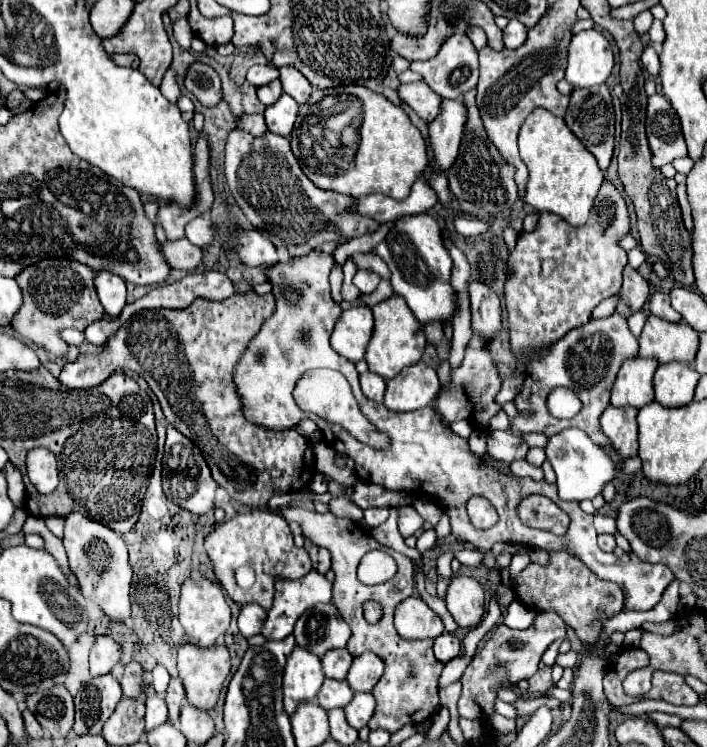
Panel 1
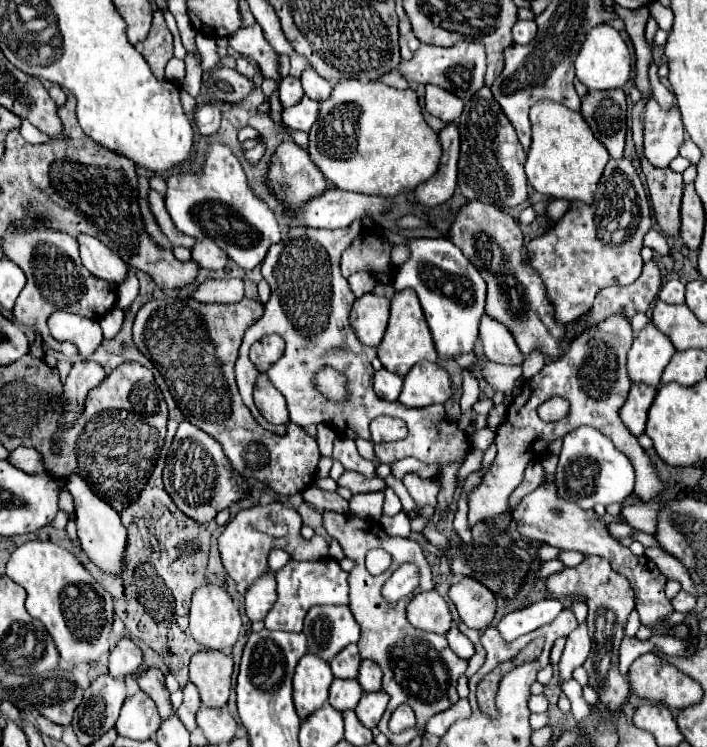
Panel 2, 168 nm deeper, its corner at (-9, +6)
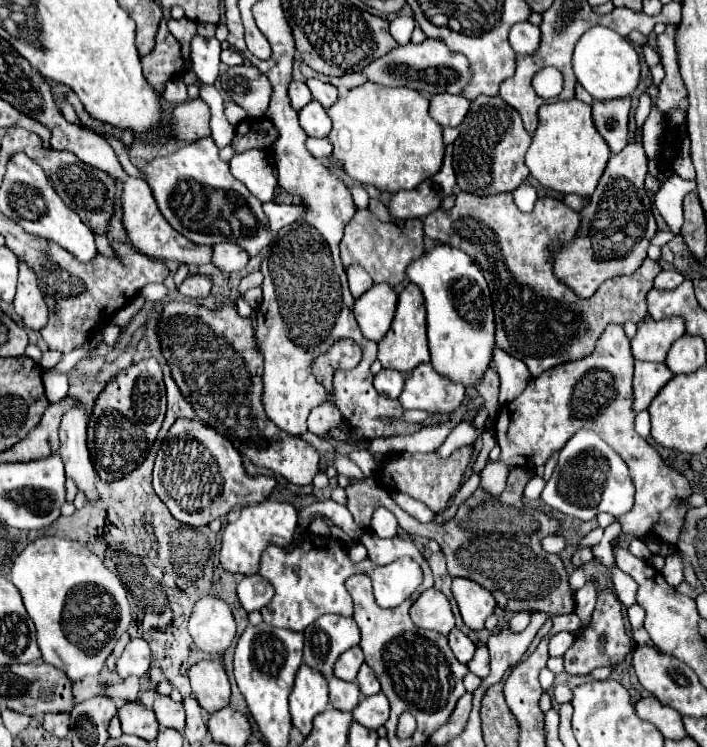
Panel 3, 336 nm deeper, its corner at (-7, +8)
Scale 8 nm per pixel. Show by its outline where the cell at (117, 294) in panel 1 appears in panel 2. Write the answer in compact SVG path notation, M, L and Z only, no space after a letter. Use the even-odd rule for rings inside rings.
M83 233L77 235L77 243L79 243L81 261L93 275L113 281L117 285L125 279L127 265L121 261L121 257L117 257L117 253L113 253L113 249L109 249L99 239Z

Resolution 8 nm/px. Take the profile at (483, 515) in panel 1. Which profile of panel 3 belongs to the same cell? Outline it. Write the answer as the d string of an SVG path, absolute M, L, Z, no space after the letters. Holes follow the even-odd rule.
M611 323L599 337L599 343L591 355L541 373L529 381L527 389L517 399L501 405L495 421L495 435L501 455L497 461L485 465L479 487L491 495L499 495L506 488L507 475L513 467L535 469L545 465L551 453L559 451L577 429L587 427L623 457L635 485L635 505L629 513L619 517L623 533L615 541L623 543L625 535L641 537L655 533L655 537L675 547L683 517L687 513L687 507L677 505L675 499L689 497L691 487L683 475L663 463L655 447L637 435L633 427L635 413L631 411L631 377L633 357L629 339L621 325Z

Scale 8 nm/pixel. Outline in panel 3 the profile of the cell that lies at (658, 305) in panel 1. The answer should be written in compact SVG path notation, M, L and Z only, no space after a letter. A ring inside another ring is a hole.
M661 271L657 277L655 277L655 289L661 289L661 291L671 291L671 289L677 289L681 283L683 283L683 275L679 271Z

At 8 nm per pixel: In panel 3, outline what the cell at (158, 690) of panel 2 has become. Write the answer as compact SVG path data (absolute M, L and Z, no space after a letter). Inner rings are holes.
M155 691L155 703L153 711L157 715L157 721L161 727L173 727L177 731L183 731L185 727L185 711L181 703L175 703L169 695L161 695Z

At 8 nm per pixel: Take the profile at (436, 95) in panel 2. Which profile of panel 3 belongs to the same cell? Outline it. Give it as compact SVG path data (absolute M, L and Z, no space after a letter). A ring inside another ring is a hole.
M365 83L349 89L327 109L327 115L333 121L333 129L327 135L333 145L331 157L341 161L343 171L363 185L373 185L379 191L389 193L415 189L435 175L443 163L445 143L441 141L441 127L457 127L467 115L469 105L471 101L463 95L449 93L433 95L429 105L421 93L411 91L409 87L379 87L375 83ZM407 147L411 151L405 153Z

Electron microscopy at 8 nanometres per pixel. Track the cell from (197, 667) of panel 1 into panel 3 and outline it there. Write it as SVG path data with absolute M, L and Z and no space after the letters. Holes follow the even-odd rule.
M203 659L189 671L189 681L199 705L207 711L219 711L229 705L229 679L219 661Z

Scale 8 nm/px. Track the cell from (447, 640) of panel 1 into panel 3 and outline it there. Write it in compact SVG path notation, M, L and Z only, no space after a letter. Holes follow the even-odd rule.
M451 629L451 633L449 633L449 647L451 647L451 651L455 653L455 657L461 663L471 661L473 655L475 655L475 643L465 633L461 633L459 629Z

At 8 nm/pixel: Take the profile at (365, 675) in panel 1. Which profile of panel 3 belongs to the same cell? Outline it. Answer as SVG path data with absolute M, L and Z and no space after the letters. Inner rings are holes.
M363 663L363 665L361 665L361 669L359 669L357 685L359 685L361 693L363 693L363 695L367 695L367 697L369 697L369 695L375 695L375 693L379 693L379 691L381 691L381 685L379 685L377 677L375 677L375 673L371 671L371 667L369 667L367 663Z

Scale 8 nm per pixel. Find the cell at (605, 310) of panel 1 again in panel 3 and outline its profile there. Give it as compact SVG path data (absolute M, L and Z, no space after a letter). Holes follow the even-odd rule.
M493 367L487 369L487 375L483 375L483 383L479 383L479 387L475 387L477 393L483 397L485 407L491 415L491 419L497 417L499 411L499 403L497 403L497 395L499 395L499 375L495 373Z

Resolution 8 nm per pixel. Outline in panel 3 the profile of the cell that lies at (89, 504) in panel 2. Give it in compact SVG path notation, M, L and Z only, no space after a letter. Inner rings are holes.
M79 403L79 407L67 411L61 421L59 455L65 463L65 475L75 481L77 489L85 495L85 503L97 505L99 503L99 493L95 487L97 477L89 461L85 427L87 427L87 417L83 403Z

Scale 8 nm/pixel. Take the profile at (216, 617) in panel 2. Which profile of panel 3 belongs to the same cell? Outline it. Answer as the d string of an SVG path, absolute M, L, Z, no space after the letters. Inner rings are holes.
M203 597L189 617L189 633L205 653L223 653L235 639L235 619L229 605L219 597Z

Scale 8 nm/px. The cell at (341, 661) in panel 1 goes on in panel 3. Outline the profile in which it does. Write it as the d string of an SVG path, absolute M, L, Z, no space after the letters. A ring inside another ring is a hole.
M359 647L347 649L335 663L335 677L343 681L355 681L361 663L363 663L363 651Z

